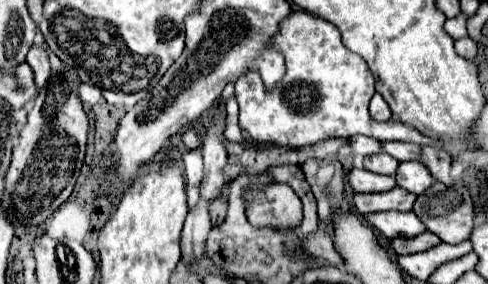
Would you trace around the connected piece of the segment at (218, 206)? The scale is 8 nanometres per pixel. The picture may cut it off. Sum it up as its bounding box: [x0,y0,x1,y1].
[209,184,227,226]

